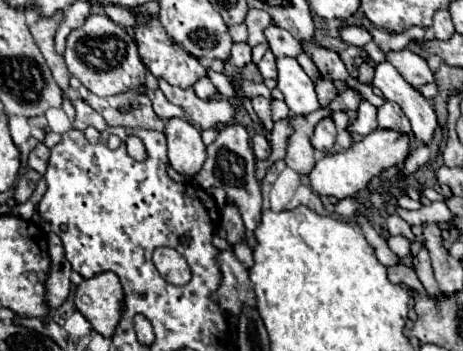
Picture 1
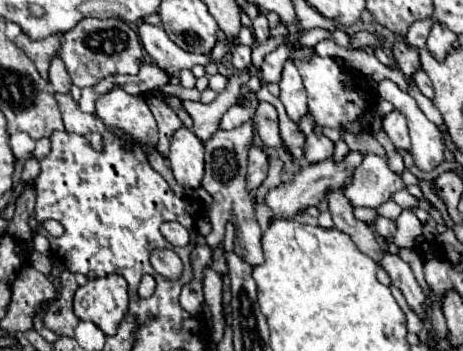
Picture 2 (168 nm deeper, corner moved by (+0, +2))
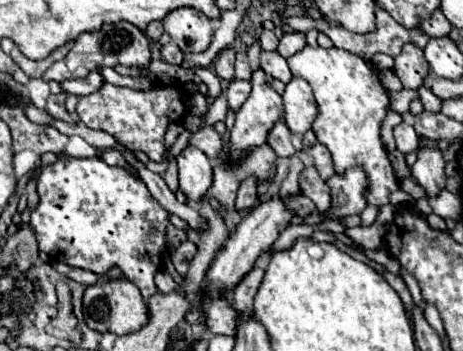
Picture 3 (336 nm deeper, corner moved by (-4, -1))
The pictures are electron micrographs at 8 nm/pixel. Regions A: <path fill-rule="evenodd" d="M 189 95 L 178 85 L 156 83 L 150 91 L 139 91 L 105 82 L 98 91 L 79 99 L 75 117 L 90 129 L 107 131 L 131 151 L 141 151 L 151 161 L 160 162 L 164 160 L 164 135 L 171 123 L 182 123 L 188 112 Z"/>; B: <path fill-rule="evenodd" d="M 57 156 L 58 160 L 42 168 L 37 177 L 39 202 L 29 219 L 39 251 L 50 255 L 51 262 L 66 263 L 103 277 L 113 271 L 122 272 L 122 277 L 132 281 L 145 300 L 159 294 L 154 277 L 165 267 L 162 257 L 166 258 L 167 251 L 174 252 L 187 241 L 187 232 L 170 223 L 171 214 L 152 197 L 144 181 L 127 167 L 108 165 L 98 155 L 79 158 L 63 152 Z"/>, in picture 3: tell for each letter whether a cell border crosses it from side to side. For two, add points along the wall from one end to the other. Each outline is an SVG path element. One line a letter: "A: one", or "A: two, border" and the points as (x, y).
A: one
B: one

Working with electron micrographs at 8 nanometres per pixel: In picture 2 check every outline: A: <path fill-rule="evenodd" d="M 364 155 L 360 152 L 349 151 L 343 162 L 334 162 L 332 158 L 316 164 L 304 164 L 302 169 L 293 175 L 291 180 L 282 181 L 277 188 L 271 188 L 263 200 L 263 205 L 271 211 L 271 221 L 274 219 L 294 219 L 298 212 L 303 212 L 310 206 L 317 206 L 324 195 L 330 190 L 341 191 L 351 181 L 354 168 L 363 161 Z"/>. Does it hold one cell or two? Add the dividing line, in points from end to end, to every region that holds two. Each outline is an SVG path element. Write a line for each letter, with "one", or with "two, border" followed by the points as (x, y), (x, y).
A: one

